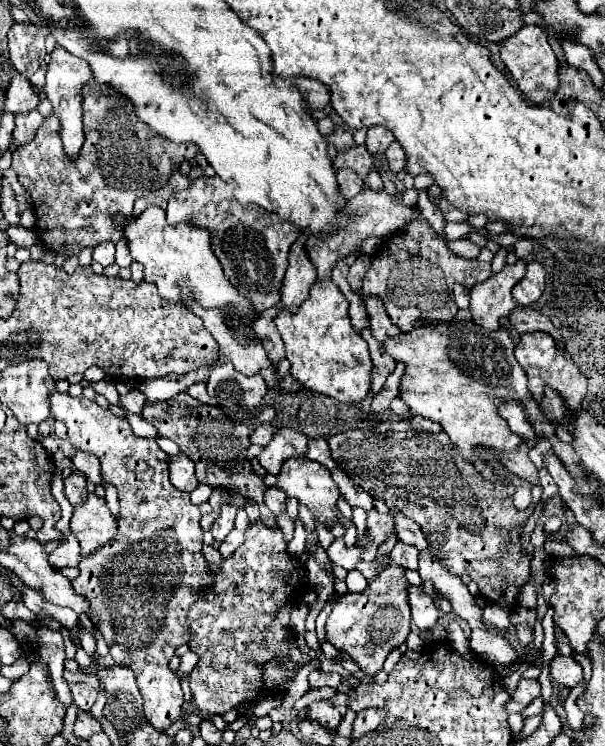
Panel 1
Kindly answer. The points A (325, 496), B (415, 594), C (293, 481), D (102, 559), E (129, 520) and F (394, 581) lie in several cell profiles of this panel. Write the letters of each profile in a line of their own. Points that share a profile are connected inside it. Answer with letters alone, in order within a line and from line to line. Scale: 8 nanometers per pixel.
A C
B
D E
F

